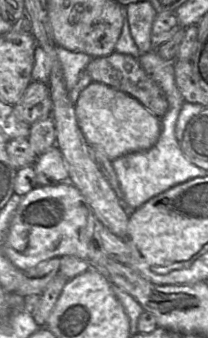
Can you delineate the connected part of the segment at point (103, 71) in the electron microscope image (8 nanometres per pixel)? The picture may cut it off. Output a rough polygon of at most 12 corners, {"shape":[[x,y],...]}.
{"shape":[[94,57],[92,81],[129,94],[157,117],[167,98],[138,58]]}

